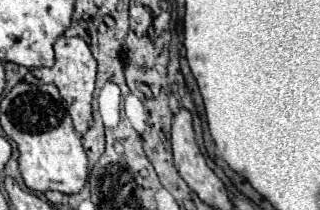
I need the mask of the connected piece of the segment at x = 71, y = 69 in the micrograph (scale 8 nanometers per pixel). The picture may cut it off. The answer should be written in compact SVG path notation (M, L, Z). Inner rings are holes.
M63 35L55 43L55 65L51 69L43 69L43 67L41 69L31 69L25 75L25 81L35 83L35 85L41 85L41 83L55 85L59 89L61 97L67 101L67 109L69 109L69 115L73 119L75 131L83 135L93 125L91 101L93 101L93 87L95 87L95 67L97 67L97 61L91 55L85 39Z

